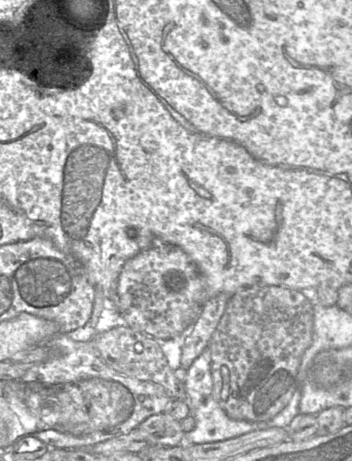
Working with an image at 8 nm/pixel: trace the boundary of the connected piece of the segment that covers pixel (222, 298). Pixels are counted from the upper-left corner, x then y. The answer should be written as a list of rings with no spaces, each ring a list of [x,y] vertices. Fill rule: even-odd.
[[[220,292],[204,303],[198,318],[184,336],[181,367],[187,370],[209,345],[230,297],[231,294]]]

